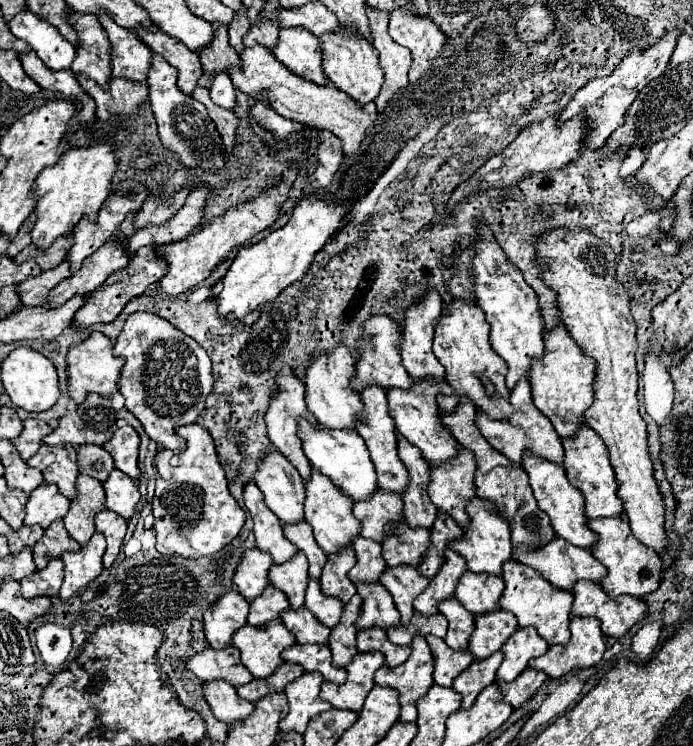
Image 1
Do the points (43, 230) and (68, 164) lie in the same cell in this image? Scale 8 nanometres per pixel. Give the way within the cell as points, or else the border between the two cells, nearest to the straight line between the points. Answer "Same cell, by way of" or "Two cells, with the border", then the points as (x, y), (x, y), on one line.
Same cell, by way of (57, 186), (64, 173)

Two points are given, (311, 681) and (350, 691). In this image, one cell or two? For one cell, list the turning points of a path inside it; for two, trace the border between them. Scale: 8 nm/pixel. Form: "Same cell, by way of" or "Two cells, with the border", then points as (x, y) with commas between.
Two cells, with the border (324, 681), (324, 684), (321, 686), (320, 697), (325, 702), (331, 704), (332, 707)

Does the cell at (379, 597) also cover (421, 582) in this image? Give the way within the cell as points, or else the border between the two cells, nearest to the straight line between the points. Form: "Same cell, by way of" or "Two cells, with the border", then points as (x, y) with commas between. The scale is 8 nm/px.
Two cells, with the border (380, 583), (391, 593), (393, 602), (395, 603), (397, 610), (399, 610), (400, 612), (400, 625)

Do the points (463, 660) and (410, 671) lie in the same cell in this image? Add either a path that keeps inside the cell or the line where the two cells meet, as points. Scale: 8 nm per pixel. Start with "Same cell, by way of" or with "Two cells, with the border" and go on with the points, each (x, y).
Two cells, with the border (425, 638), (434, 658), (434, 683)

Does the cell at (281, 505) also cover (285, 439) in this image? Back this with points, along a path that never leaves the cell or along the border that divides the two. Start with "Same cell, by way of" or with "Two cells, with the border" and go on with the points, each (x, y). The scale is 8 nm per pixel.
Two cells, with the border (272, 447), (275, 447), (293, 464), (306, 485)

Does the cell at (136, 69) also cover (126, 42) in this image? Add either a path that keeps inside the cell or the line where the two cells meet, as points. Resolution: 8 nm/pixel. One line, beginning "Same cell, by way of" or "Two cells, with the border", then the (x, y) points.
Same cell, by way of (126, 54)

